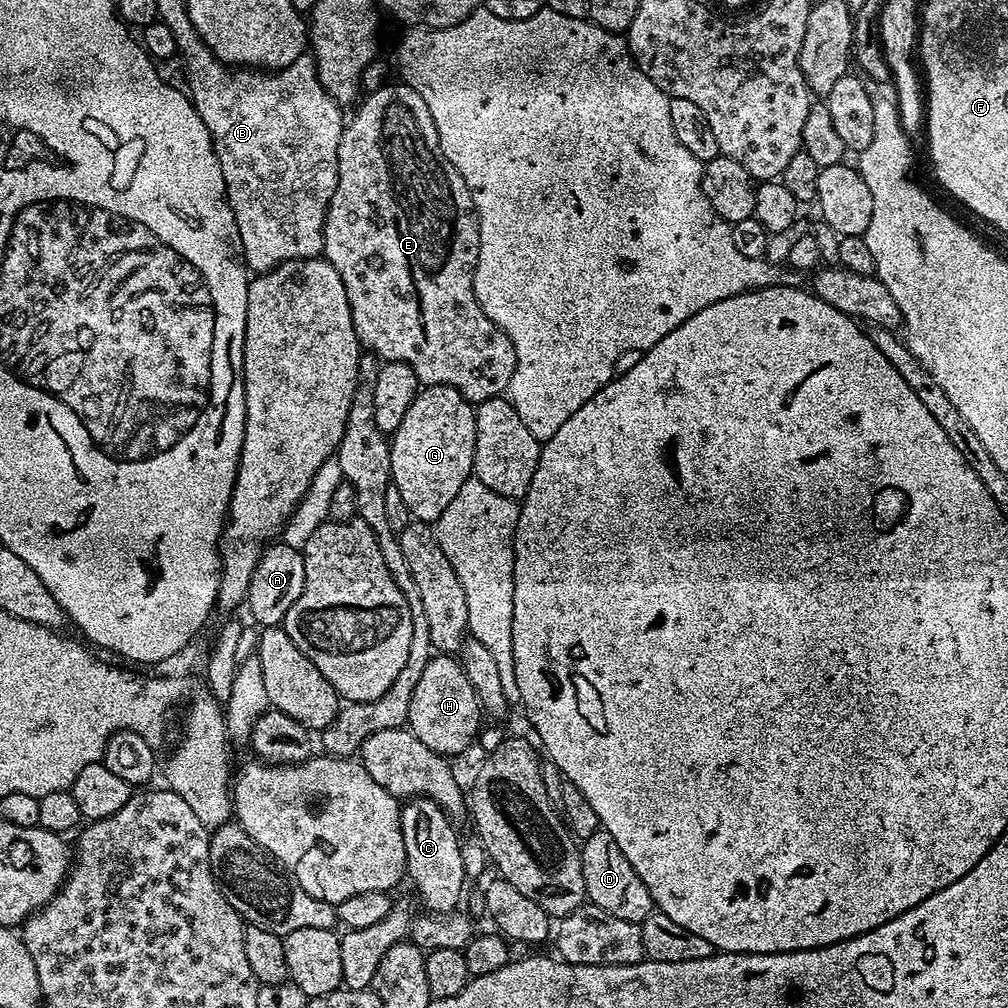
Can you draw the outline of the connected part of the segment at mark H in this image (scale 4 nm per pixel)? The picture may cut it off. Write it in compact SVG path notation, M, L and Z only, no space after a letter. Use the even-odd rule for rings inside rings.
M448 654L433 655L418 678L418 686L414 686L414 694L410 694L407 727L416 735L418 742L430 746L430 750L442 757L453 758L471 746L472 739L480 732L480 720L480 703L459 659Z

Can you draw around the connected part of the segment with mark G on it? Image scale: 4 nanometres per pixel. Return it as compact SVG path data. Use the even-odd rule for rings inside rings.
M445 384L421 387L402 426L390 436L392 487L402 493L412 519L435 522L450 506L454 494L462 490L462 482L472 476L475 437L476 409L463 394Z

